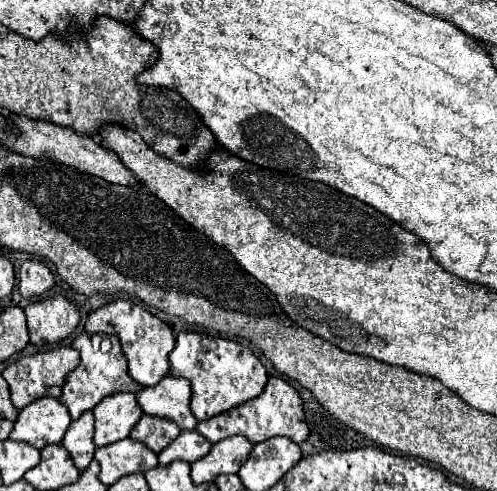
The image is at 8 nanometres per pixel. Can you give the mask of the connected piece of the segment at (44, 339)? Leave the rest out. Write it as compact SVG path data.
M52 298L44 302L34 302L24 308L28 318L28 334L30 342L36 348L44 348L56 344L70 336L80 322L78 308L62 298Z

